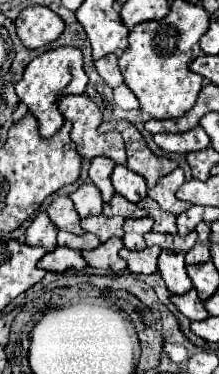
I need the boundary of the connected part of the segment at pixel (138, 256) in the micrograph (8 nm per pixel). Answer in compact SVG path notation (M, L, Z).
M145 247L141 251L129 251L129 249L121 249L119 255L127 261L127 269L135 275L141 273L155 273L157 271L157 257L159 257L161 249L159 247Z

